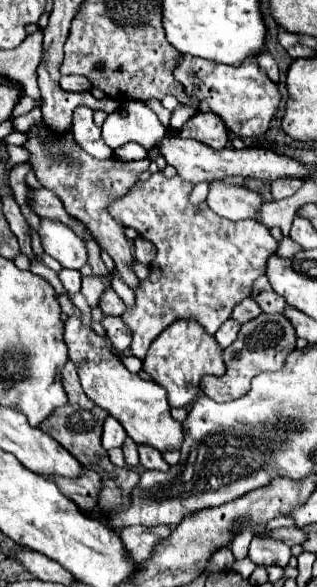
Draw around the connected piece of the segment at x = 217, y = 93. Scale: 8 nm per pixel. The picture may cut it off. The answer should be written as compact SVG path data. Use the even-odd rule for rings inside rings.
M185 56L183 62L175 68L175 80L185 86L185 92L201 100L203 112L219 114L225 126L243 138L257 138L269 130L273 116L279 110L281 92L277 84L267 78L267 74L259 68L255 60L243 62L243 66L223 66L219 62Z

